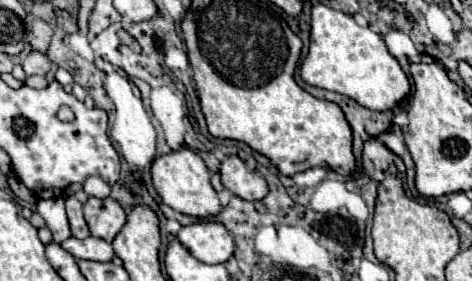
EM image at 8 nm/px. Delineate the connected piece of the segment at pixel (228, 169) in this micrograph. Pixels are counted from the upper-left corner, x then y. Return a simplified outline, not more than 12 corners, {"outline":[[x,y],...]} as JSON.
{"outline":[[236,155],[222,161],[222,185],[240,199],[268,195],[266,179]]}

